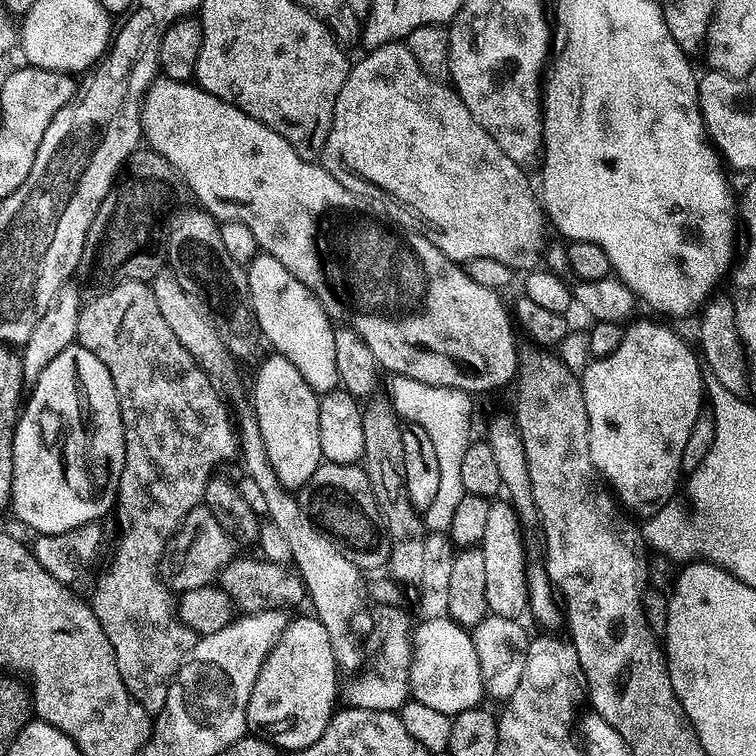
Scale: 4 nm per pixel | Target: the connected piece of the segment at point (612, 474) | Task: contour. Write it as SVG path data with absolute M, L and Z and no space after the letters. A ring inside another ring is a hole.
M633 319L625 327L624 337L622 338L622 343L618 345L618 350L614 350L614 354L606 354L605 356L597 356L589 359L585 372L579 377L580 385L582 386L582 398L586 402L590 458L594 462L596 469L600 472L601 477L606 481L609 489L614 493L617 501L629 513L635 514L640 518L647 518L653 516L658 510L662 510L662 506L673 503L675 496L672 495L676 492L676 483L679 481L681 483L682 480L680 473L682 452L685 449L686 442L689 441L690 432L693 430L694 424L702 417L700 407L703 404L705 407L706 404L706 393L704 391L704 377L706 372L702 367L702 360L698 355L697 349L693 345L691 348L674 329L667 328L666 325L659 324L656 320L635 320Z

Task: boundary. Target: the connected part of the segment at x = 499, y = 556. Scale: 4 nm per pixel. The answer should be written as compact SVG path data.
M496 498L490 503L486 534L479 547L486 565L486 602L493 616L520 620L529 611L529 573L524 566L524 544L520 538L518 512L507 499Z

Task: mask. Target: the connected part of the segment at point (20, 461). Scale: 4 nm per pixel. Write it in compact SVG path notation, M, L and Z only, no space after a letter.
M79 342L71 344L38 374L16 421L11 511L16 511L17 518L26 527L33 528L33 533L42 536L103 521L103 516L107 512L109 515L116 503L125 458L122 414L110 370Z

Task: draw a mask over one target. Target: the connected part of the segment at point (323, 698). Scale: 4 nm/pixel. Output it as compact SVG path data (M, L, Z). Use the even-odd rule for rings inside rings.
M312 614L300 616L297 620L296 617L291 619L282 638L266 658L258 674L258 682L254 682L254 690L250 690L250 702L246 710L249 729L288 754L294 754L318 742L330 722L332 713L338 708L336 672L338 673L338 665L334 658L334 646L330 646L330 634L326 634L326 626L322 626L322 622Z

